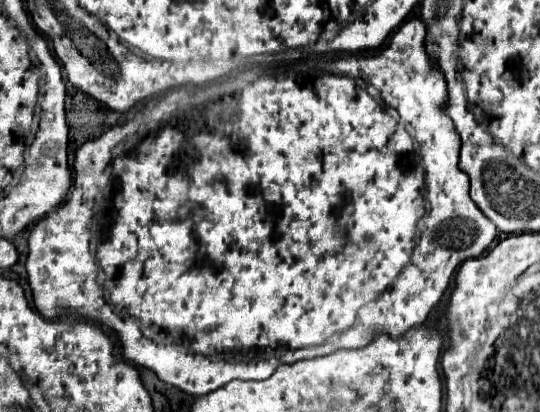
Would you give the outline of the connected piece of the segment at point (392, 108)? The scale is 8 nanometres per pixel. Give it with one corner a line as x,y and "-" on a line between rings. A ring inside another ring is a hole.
414,18
414,20
404,22
394,32
390,44
384,50
378,50
376,54
370,54
370,56
348,56
348,58
342,58
336,62
304,60
304,62
294,62
288,68
270,68
270,72
266,70
262,74
260,74
260,70
250,70
244,80
248,82
248,78
250,78
252,82
248,82
238,92
232,92
230,80
224,80
224,82
218,82
212,86
204,86
204,88
200,88
200,92
195,92
194,80
190,84
174,86
162,94
156,94
149,98
147,103
176,92
175,96
180,98
180,102
174,106
172,112
164,114
160,120
142,122
142,128
140,128
142,140
132,148
132,152
128,156
118,156
114,160
112,190
110,190
110,196
104,206
104,230
102,230
102,242
96,242
98,244
96,256
90,250
90,240
92,240
90,226
92,226
92,218
96,212
94,198
98,194
96,178
102,172
106,172
106,168
112,164
112,148
118,146
120,142
124,142
124,136
130,136
138,130
140,116
136,116
126,126
110,128
96,140
84,142
76,152
74,182
70,186
68,200
58,210
54,210
46,218
38,220
28,238
26,270
28,270
28,282
32,286
36,308
48,320
74,315
78,319
102,322
101,326
118,332
122,346
124,346
122,354
126,360
136,362
138,366
150,368
152,372
156,372
156,376
162,382
172,384
192,396
204,396
208,392
214,392
234,378
264,380
280,364
292,364
292,362
298,362
300,358
314,358
314,356
330,354
338,348
360,348
360,346
366,346
370,342
370,338
378,332
388,332
390,336
400,336
408,328
422,324
426,320
426,316
430,314
430,310
442,300
444,292
448,290
454,270
464,260
482,256
482,252
486,252
488,246
492,244
492,240
496,238
496,226
472,202
472,198
468,194
468,176
458,168
460,136
454,132
450,118
442,112
442,106
446,102
446,82
444,82
442,72
438,72
434,68
430,56
424,50
424,36
426,36
426,28
424,28
422,20
-
370,90
378,92
378,96
374,98
370,94
-
164,126
172,126
176,130
176,132
172,132
172,140
168,142
166,152
164,152
164,148
166,148
164,140
154,140
158,128
162,130
-
152,142
154,142
156,154
150,154
-
422,150
424,150
426,164
422,160
-
424,168
426,168
424,190
426,190
426,200
430,202
430,210
424,210
424,200
422,200
-
98,264
104,272
104,288
108,290
110,304
114,304
114,308
120,314
124,314
124,318
118,316
116,312
112,312
108,302
104,300
104,292
96,280
-
130,316
140,320
140,324
160,328
168,336
168,342
160,344
160,342
146,338
140,330
140,324
136,320
132,320

